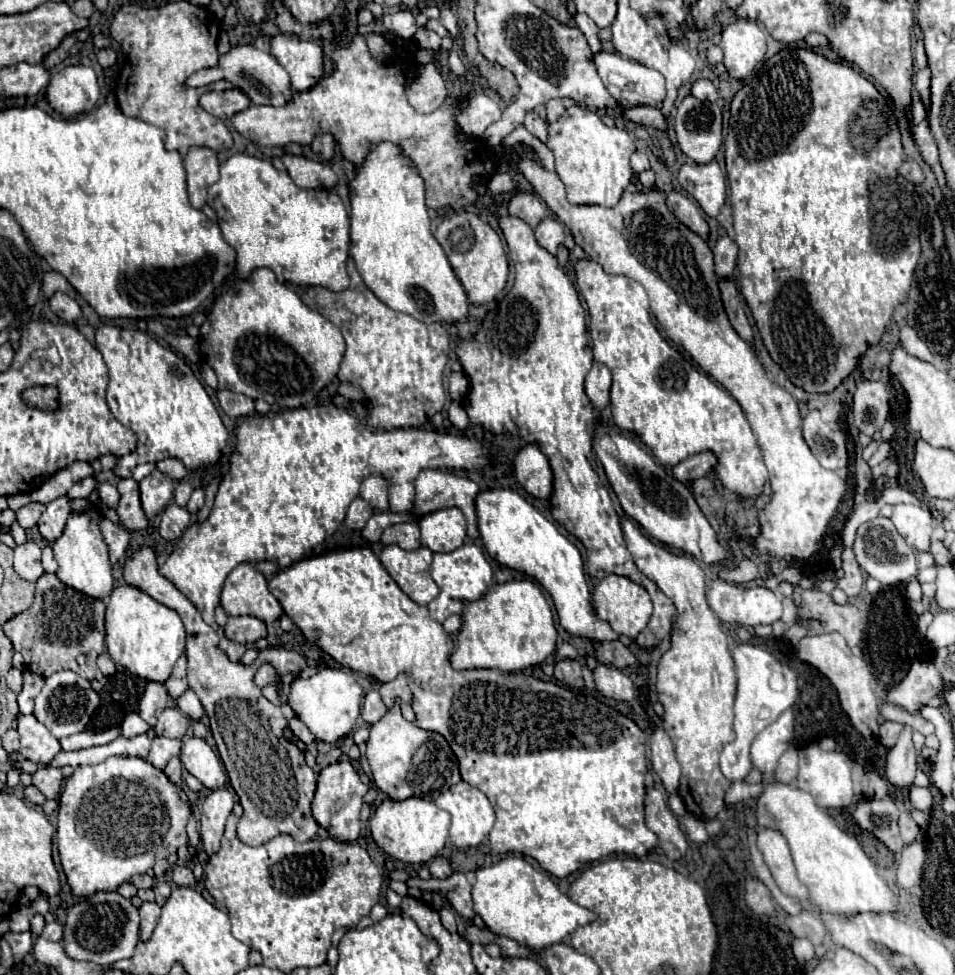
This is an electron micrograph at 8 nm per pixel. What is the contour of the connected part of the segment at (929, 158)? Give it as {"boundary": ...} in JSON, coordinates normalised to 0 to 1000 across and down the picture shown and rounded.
{"boundary":[[[966,123],[964,127],[956,129],[954,137],[956,137],[956,144],[958,144],[958,148],[960,148],[966,164],[969,164],[975,172],[981,170],[981,168],[983,168],[983,156],[981,156],[981,146],[979,146],[979,142],[977,142],[975,135],[973,135],[973,125]]]}

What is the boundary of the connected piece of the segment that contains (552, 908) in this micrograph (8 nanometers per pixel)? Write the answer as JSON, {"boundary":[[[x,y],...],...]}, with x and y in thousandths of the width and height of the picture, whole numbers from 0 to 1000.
{"boundary":[[[531,876],[520,886],[502,890],[497,896],[497,935],[506,942],[516,958],[535,962],[548,970],[564,974],[583,966],[592,966],[606,950],[625,944],[623,935],[602,927],[581,909],[572,894],[556,888],[547,876]]]}

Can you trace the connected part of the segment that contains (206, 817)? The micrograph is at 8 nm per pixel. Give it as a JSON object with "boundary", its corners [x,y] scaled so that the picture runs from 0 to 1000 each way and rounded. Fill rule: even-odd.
{"boundary":[[[238,808],[221,810],[210,829],[210,862],[217,878],[223,878],[229,872],[229,864],[234,857],[236,841],[244,831],[244,816]]]}

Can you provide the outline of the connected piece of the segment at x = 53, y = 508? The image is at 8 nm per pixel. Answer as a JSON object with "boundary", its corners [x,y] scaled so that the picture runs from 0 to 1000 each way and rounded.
{"boundary":[[[62,509],[60,513],[55,513],[53,517],[49,517],[47,525],[43,527],[41,533],[41,546],[49,556],[55,556],[64,550],[70,529],[74,527],[74,511],[70,509]]]}

